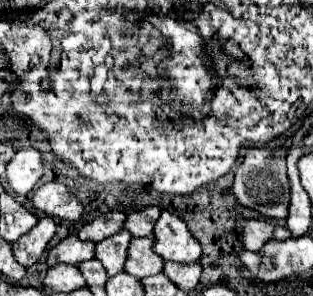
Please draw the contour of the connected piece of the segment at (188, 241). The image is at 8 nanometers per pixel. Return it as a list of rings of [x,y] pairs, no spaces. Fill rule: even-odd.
[[[161,212],[153,228],[153,252],[157,252],[163,260],[191,264],[199,260],[201,246],[179,216]]]

